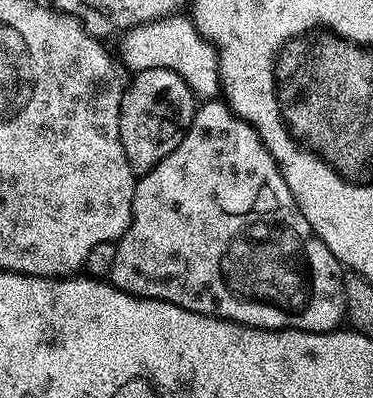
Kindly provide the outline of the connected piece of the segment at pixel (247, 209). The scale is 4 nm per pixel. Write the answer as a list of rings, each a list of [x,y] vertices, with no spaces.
[[[222,99],[203,100],[195,109],[195,117],[189,130],[181,138],[177,150],[173,150],[164,160],[157,162],[153,170],[142,173],[136,179],[133,194],[131,224],[125,234],[115,244],[115,257],[109,277],[110,283],[131,296],[142,296],[152,300],[164,300],[181,306],[190,312],[218,316],[221,320],[231,320],[235,324],[247,324],[251,328],[296,328],[302,332],[334,332],[344,323],[347,315],[343,277],[345,269],[334,254],[321,242],[321,238],[305,222],[305,214],[297,206],[285,178],[275,165],[269,150],[261,142],[252,124],[246,124],[236,116]]]

